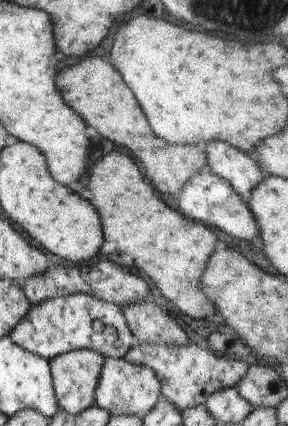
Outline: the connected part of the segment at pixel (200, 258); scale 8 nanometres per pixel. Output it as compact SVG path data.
M119 150L98 159L88 172L87 186L92 192L92 206L102 220L104 238L116 242L122 254L130 254L134 264L152 278L162 296L174 302L184 314L196 320L216 314L216 306L200 290L200 278L214 252L219 232L206 226L202 228L200 222L184 218L180 212L168 208L152 194L154 188L144 179L140 165Z

